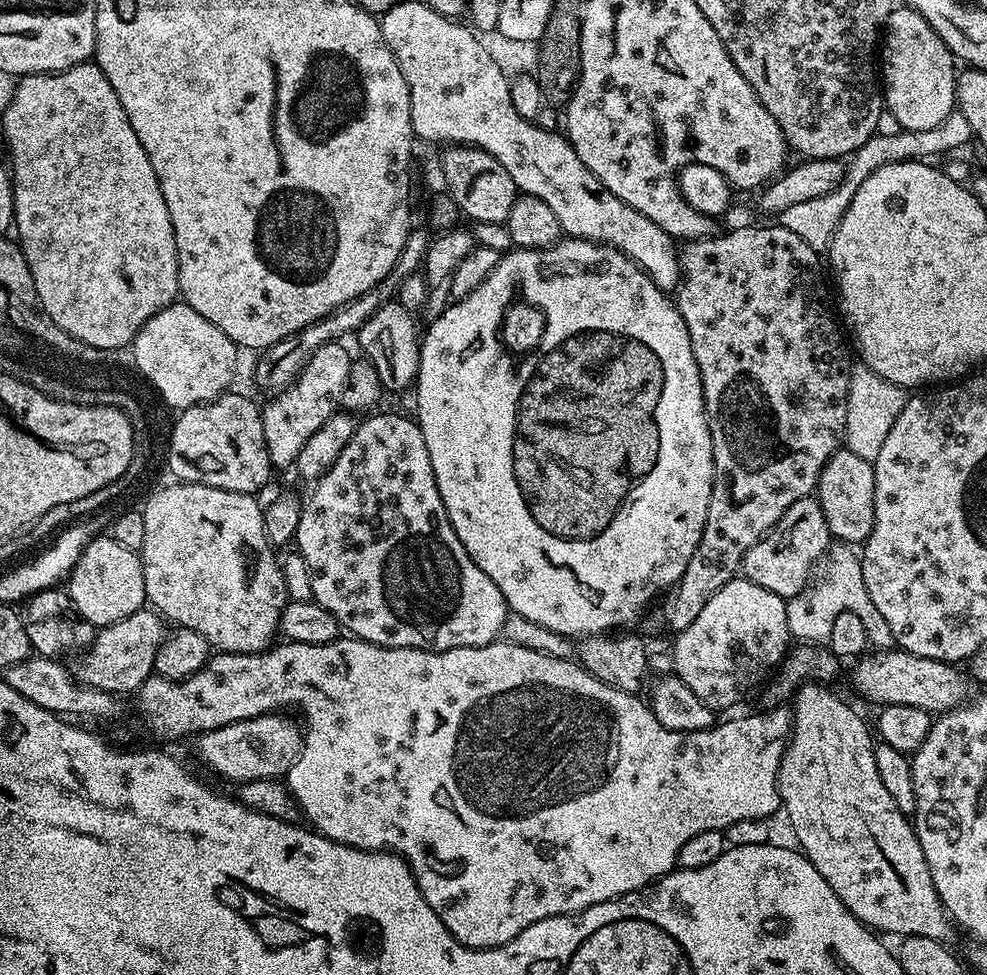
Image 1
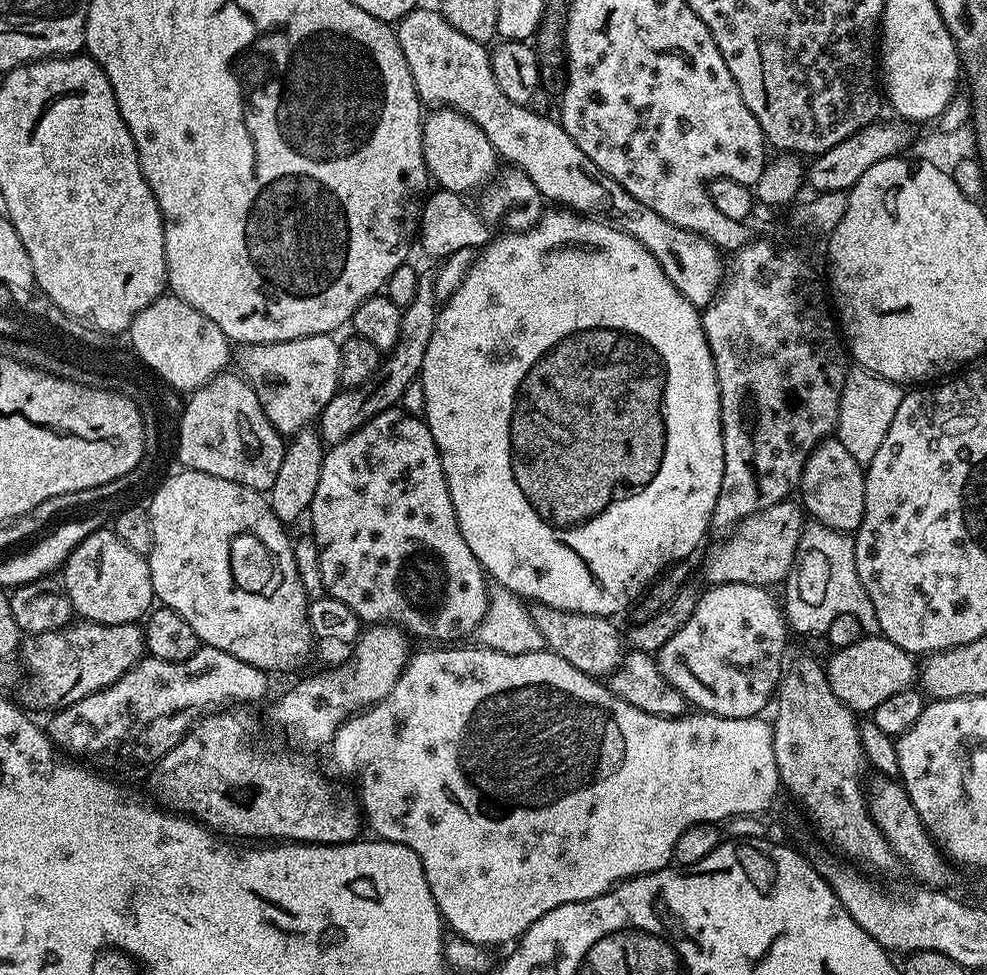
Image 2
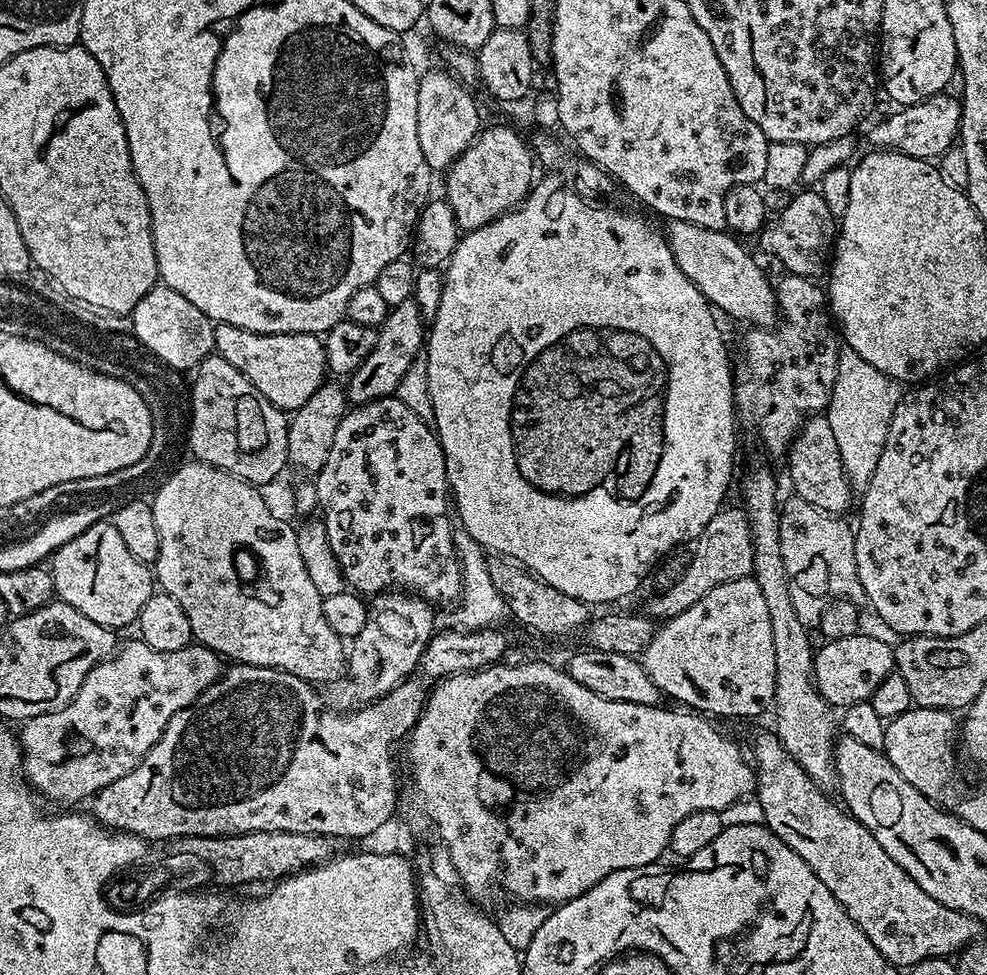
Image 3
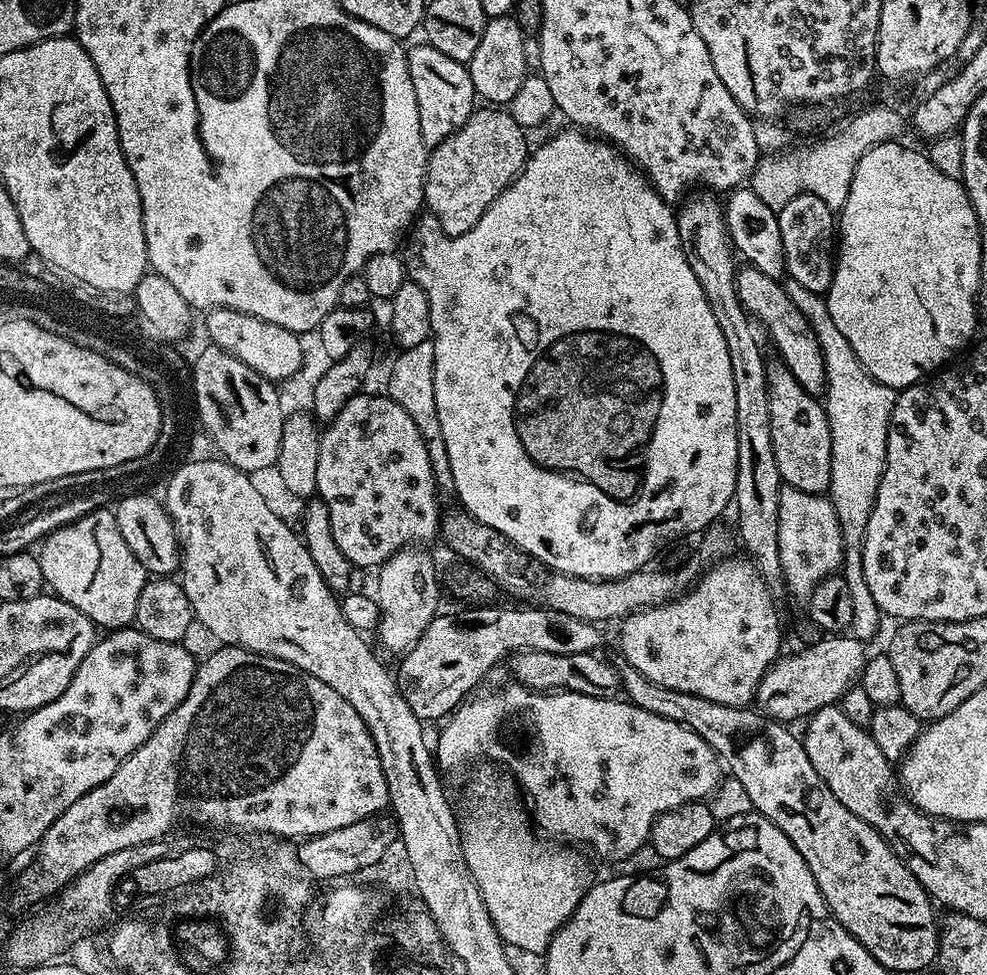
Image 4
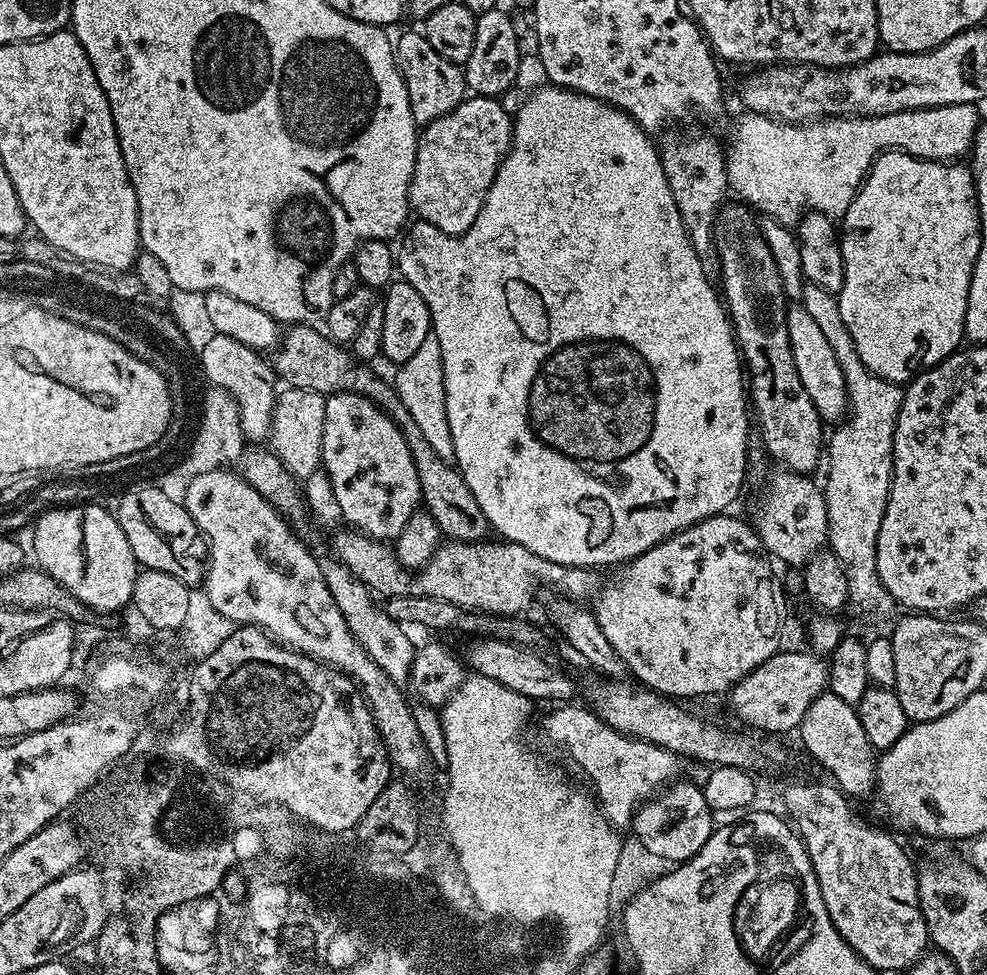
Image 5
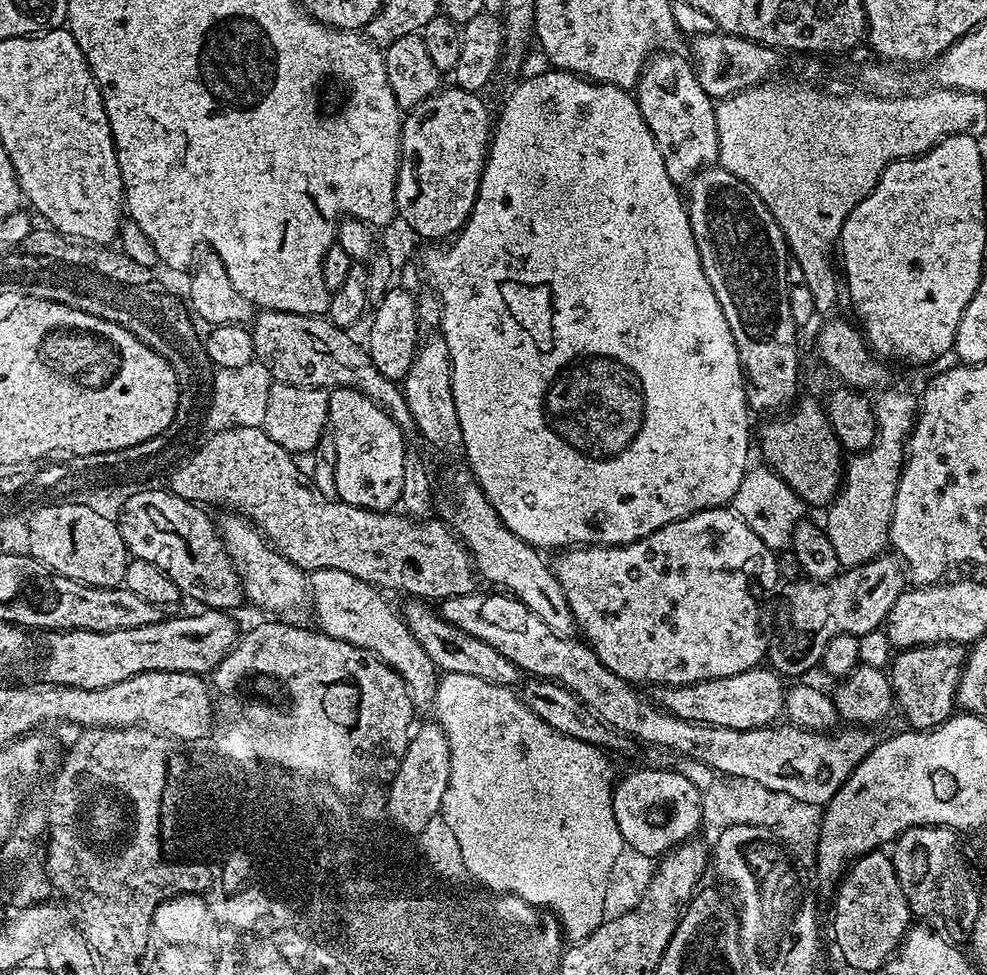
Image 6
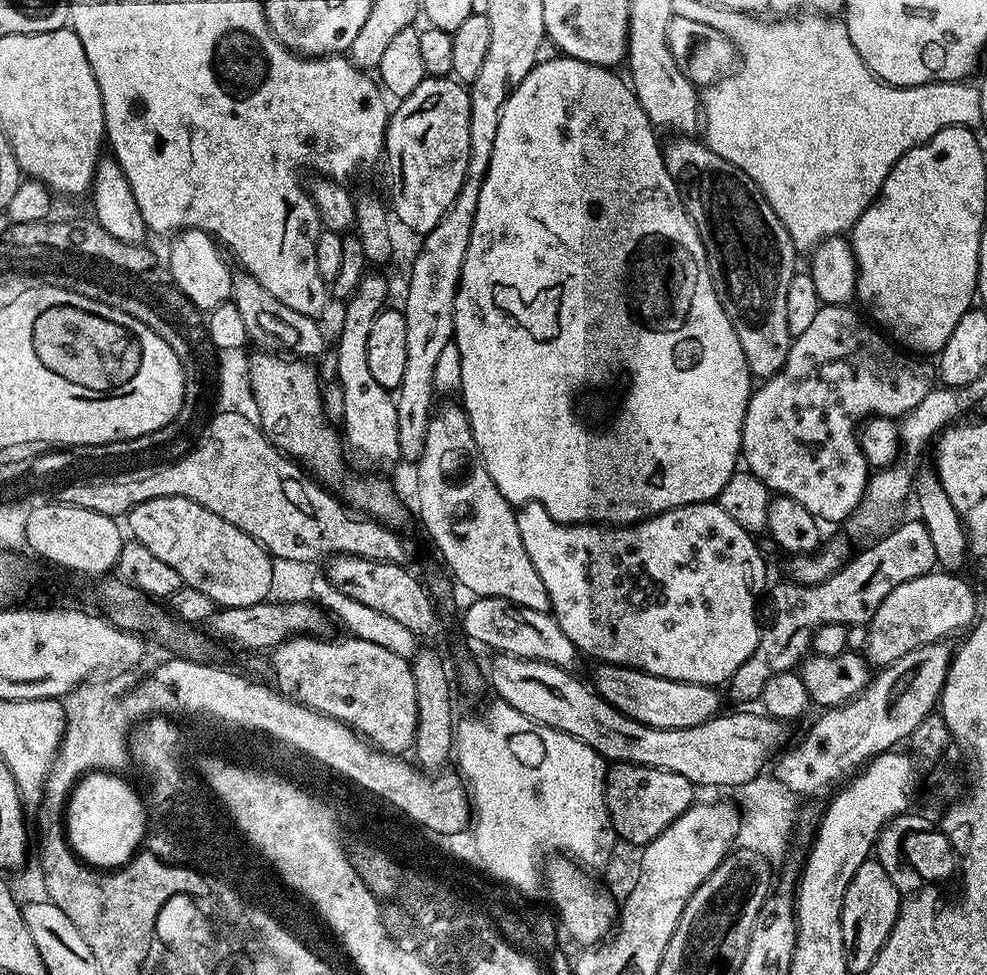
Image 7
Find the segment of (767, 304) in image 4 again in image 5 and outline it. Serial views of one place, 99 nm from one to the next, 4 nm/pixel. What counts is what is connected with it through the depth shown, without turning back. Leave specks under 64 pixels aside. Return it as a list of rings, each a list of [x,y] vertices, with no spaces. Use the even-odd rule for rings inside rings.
[[[802,307],[788,308],[788,341],[794,354],[794,366],[798,366],[798,378],[802,378],[802,386],[806,394],[810,394],[810,402],[814,402],[814,410],[818,410],[820,419],[825,422],[843,421],[848,411],[848,395],[838,358],[834,358],[834,349],[822,335],[814,318],[810,318]]]

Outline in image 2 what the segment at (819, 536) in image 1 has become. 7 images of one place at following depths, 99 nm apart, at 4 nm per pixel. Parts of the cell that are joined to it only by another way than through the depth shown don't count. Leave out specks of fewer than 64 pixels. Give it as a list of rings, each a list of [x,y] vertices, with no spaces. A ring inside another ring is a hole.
[[[791,499],[748,516],[708,556],[708,584],[753,584],[759,588],[783,585],[792,575],[796,551],[806,527],[806,513]]]

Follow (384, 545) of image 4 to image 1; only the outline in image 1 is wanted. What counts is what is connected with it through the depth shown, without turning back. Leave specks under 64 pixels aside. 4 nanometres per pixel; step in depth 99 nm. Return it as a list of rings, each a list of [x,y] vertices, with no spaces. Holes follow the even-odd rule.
[[[384,412],[381,416],[372,414],[365,419],[369,419],[365,424],[364,421],[357,423],[354,438],[350,438],[350,442],[346,442],[346,450],[338,454],[338,462],[330,466],[330,470],[321,480],[315,481],[313,488],[316,489],[302,507],[302,518],[298,522],[294,544],[309,568],[310,586],[313,587],[312,599],[338,618],[345,633],[351,634],[355,639],[378,644],[381,648],[426,648],[430,652],[481,648],[484,644],[493,643],[503,633],[504,624],[510,615],[508,603],[506,598],[502,598],[502,590],[498,590],[498,586],[494,586],[494,582],[490,582],[490,578],[486,578],[486,574],[478,570],[470,554],[466,554],[462,542],[458,542],[458,534],[454,534],[454,526],[446,514],[442,494],[438,494],[434,466],[430,466],[430,450],[426,450],[426,438],[422,438],[419,424],[411,415],[396,412]]]

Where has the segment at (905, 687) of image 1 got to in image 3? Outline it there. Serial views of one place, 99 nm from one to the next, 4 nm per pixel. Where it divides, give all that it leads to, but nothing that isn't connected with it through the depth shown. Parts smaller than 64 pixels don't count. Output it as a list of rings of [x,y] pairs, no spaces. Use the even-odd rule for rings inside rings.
[[[857,634],[850,638],[827,641],[814,656],[812,676],[816,679],[816,689],[826,698],[833,709],[843,710],[851,704],[871,701],[878,682],[894,671],[894,648],[890,643],[876,636]]]

